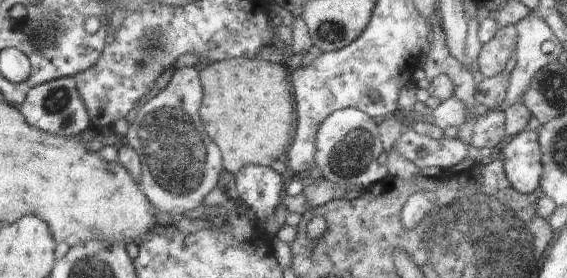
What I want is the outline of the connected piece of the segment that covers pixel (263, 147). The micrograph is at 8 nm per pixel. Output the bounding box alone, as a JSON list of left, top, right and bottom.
[199,56,296,175]

